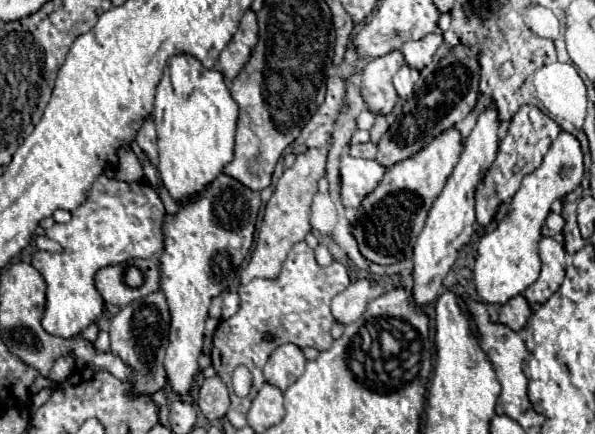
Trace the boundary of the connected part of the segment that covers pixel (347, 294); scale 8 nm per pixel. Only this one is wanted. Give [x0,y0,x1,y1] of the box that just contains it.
[330,279,384,325]

